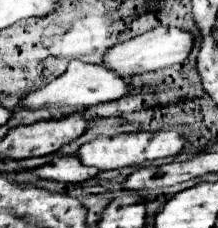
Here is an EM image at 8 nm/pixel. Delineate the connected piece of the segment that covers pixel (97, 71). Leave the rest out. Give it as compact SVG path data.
M74 60L68 64L66 74L62 74L60 78L56 78L54 82L50 82L44 88L30 92L22 102L28 110L38 110L44 106L46 108L52 108L52 106L92 106L92 104L100 104L100 102L118 100L130 92L132 92L132 84L128 80L124 80L122 76L118 76L114 70L110 70L106 66L84 64L80 60Z

